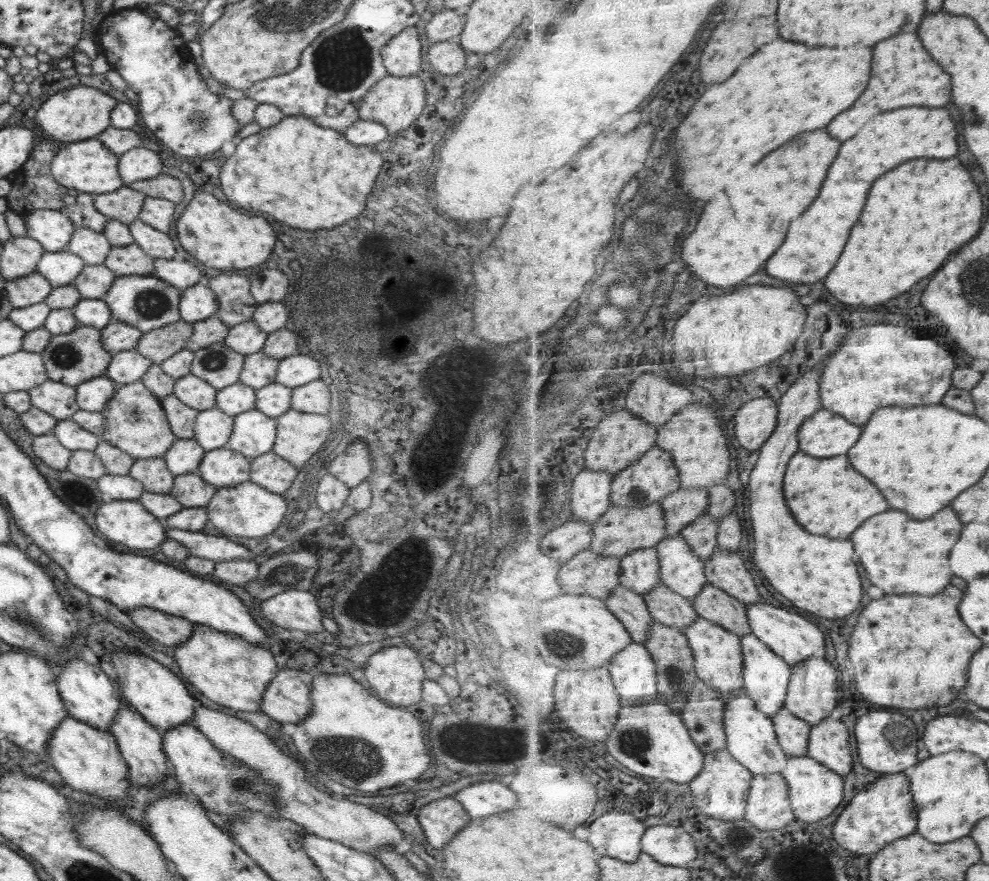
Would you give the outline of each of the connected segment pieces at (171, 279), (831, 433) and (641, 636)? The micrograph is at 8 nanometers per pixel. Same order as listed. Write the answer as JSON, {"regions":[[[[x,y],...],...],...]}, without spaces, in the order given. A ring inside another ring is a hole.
{"regions":[[[[164,258],[155,259],[152,276],[166,281],[180,292],[202,280],[200,278],[200,270],[196,266],[192,266],[190,262],[164,260]]],[[[822,410],[818,416],[809,418],[806,428],[802,428],[802,450],[818,458],[842,456],[858,444],[862,434],[864,428],[852,424],[832,410]]],[[[620,585],[614,589],[606,601],[609,609],[633,633],[635,642],[646,644],[653,634],[653,626],[656,620],[653,613],[650,612],[645,595]]]]}

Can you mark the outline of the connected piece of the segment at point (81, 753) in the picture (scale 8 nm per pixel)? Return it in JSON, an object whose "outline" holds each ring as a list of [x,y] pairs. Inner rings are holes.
{"outline":[[[67,716],[51,734],[46,756],[60,772],[64,782],[70,784],[74,790],[94,794],[102,798],[102,802],[107,806],[121,806],[122,802],[129,798],[128,765],[110,731],[94,728]]]}

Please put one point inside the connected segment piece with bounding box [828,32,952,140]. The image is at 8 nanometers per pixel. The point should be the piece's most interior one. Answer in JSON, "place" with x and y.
{"place":[905,74]}

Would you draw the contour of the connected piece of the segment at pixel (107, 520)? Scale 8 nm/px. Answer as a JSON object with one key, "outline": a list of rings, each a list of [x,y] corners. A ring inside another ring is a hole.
{"outline":[[[105,499],[94,520],[104,536],[133,550],[156,548],[166,540],[159,519],[139,501]]]}

